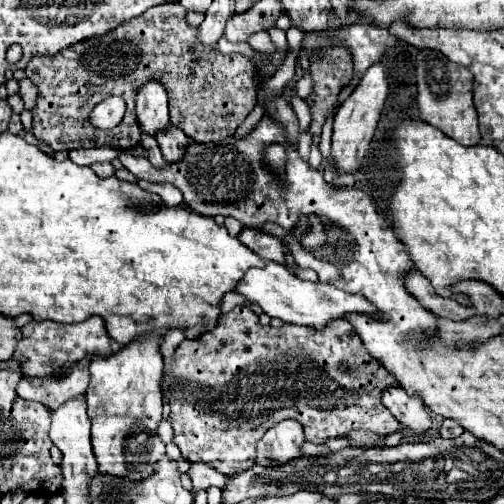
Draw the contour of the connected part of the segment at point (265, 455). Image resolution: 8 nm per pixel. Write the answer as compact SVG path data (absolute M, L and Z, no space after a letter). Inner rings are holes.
M284 420L272 426L256 446L256 464L270 468L270 466L284 466L292 460L304 456L302 452L304 432L296 420ZM270 460L274 464L264 464Z

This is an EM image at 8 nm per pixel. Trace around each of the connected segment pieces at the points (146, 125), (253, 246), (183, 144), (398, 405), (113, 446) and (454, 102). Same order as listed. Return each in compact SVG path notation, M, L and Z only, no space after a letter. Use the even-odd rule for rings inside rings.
M150 80L140 88L136 100L136 114L138 114L140 128L150 136L154 136L158 128L166 128L166 124L170 124L168 96L160 82Z
M242 228L242 232L238 234L238 240L242 244L246 244L250 250L254 250L258 256L262 256L264 260L270 260L276 264L286 264L284 252L282 252L282 242L274 236L262 234L252 228Z
M170 126L166 132L158 132L156 140L168 164L178 162L184 156L186 148L192 144L192 140L180 128L174 128L174 126Z
M386 388L382 394L382 402L392 412L392 416L414 434L422 436L432 428L428 408L422 404L420 398L410 396L404 388Z
M160 336L132 342L118 354L112 354L108 358L96 356L90 364L90 386L86 392L88 400L88 416L92 420L92 446L94 456L98 460L102 474L122 476L128 480L146 480L150 472L154 472L154 464L166 456L166 446L158 436L158 422L162 420L162 392L160 392L160 380L162 380L162 354L158 350Z
M420 50L416 56L416 78L418 78L418 108L420 120L430 122L434 128L440 128L452 140L458 140L464 146L480 144L478 132L478 114L472 104L474 74L460 64L450 62L446 56L434 50Z

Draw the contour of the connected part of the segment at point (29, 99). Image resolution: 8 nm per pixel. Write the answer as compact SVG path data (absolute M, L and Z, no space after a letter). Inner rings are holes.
M24 78L22 82L20 82L20 98L24 100L24 108L26 110L30 110L34 104L36 104L36 94L38 94L38 90L36 90L36 86L28 80L28 78Z

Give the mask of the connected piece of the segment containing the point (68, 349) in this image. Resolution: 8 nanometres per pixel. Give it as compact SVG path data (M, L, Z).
M92 316L78 324L60 324L60 322L30 322L22 328L22 340L16 346L14 360L20 362L24 376L50 378L60 376L60 370L70 368L74 362L80 362L86 356L110 354L110 338L100 316Z

